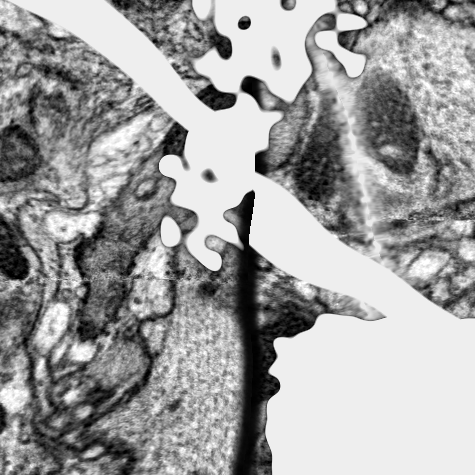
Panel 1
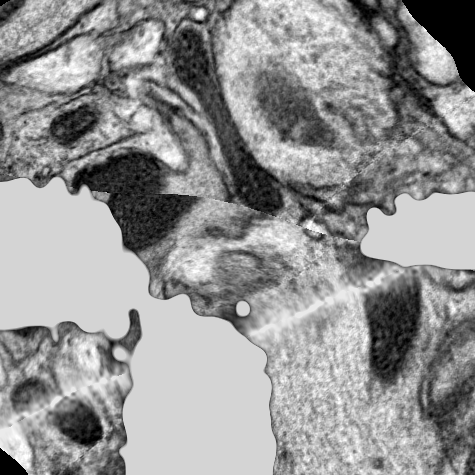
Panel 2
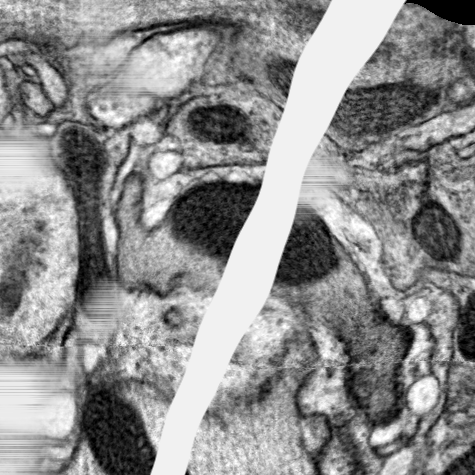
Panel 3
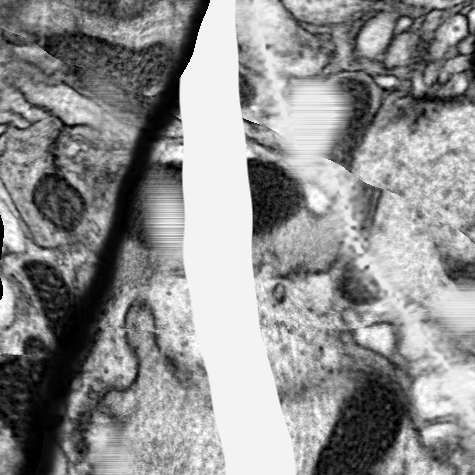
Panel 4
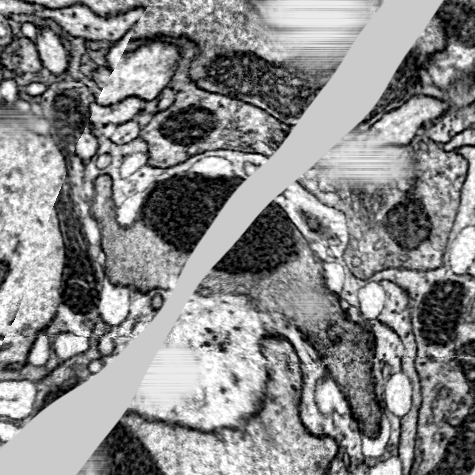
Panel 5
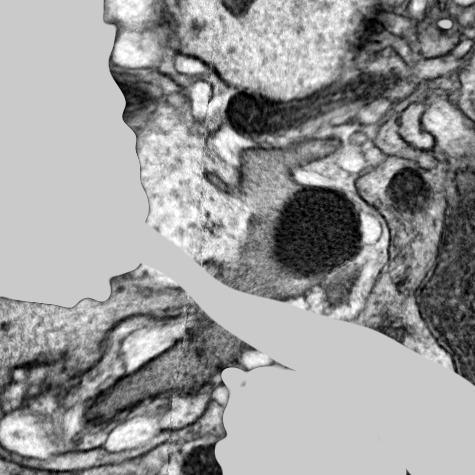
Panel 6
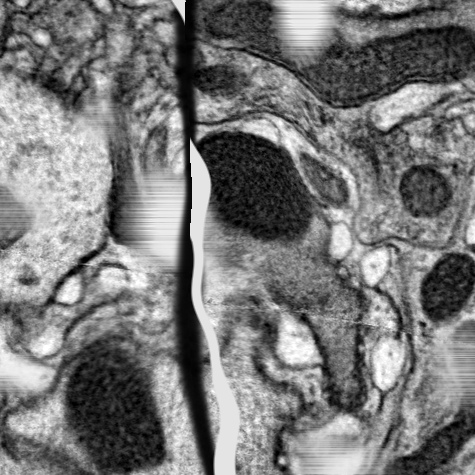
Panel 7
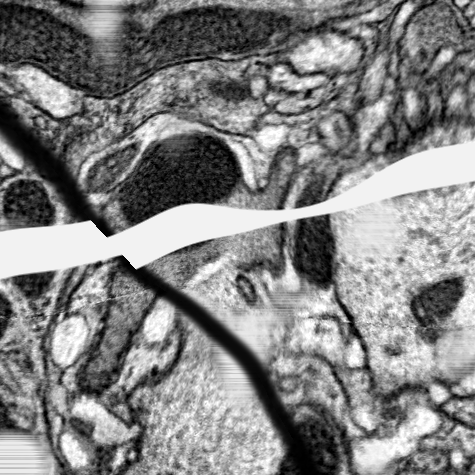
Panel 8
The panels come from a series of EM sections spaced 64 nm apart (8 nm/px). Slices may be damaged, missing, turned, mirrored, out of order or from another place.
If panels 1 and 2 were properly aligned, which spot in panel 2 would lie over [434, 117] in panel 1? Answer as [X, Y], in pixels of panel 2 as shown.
[315, 71]

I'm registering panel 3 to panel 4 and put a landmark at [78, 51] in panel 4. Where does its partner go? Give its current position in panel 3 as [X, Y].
[404, 99]

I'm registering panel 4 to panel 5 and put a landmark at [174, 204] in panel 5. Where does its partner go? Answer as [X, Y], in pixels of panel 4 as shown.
[273, 193]

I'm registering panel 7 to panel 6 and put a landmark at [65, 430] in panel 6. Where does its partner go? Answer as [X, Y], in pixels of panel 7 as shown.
[348, 425]

